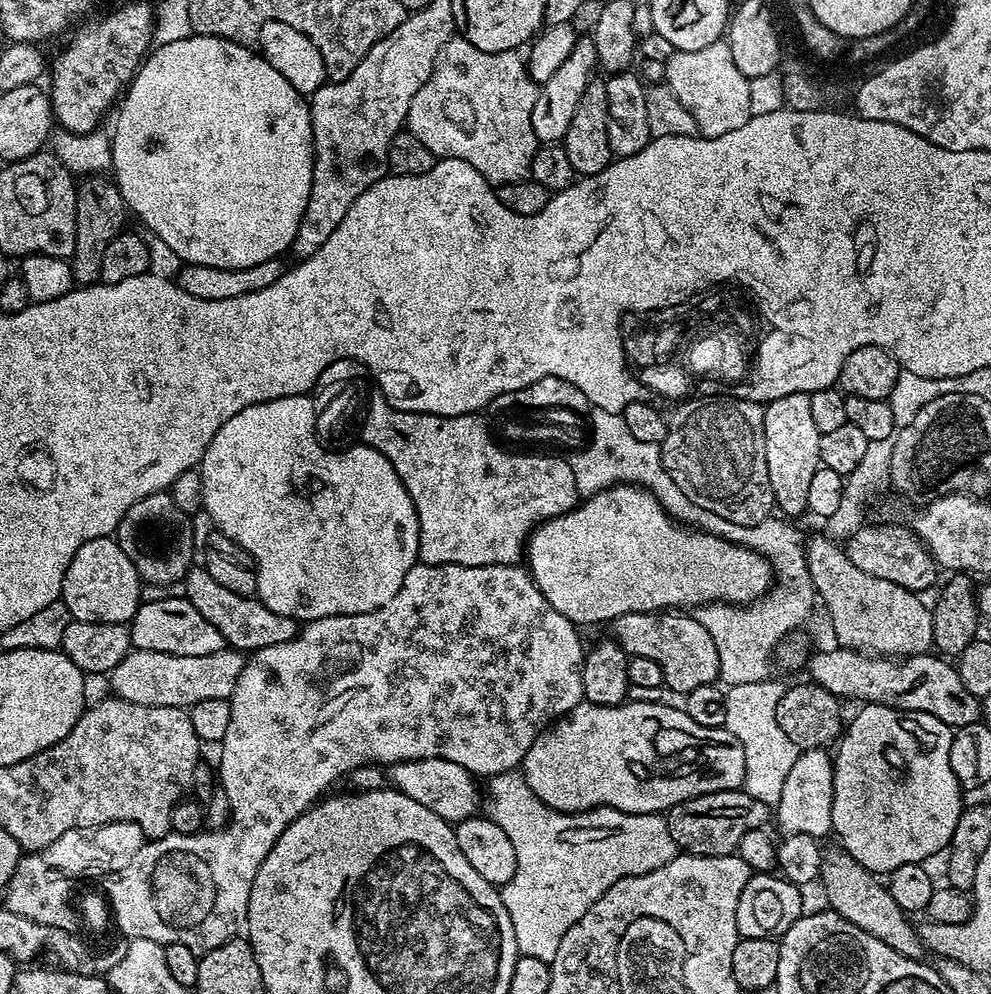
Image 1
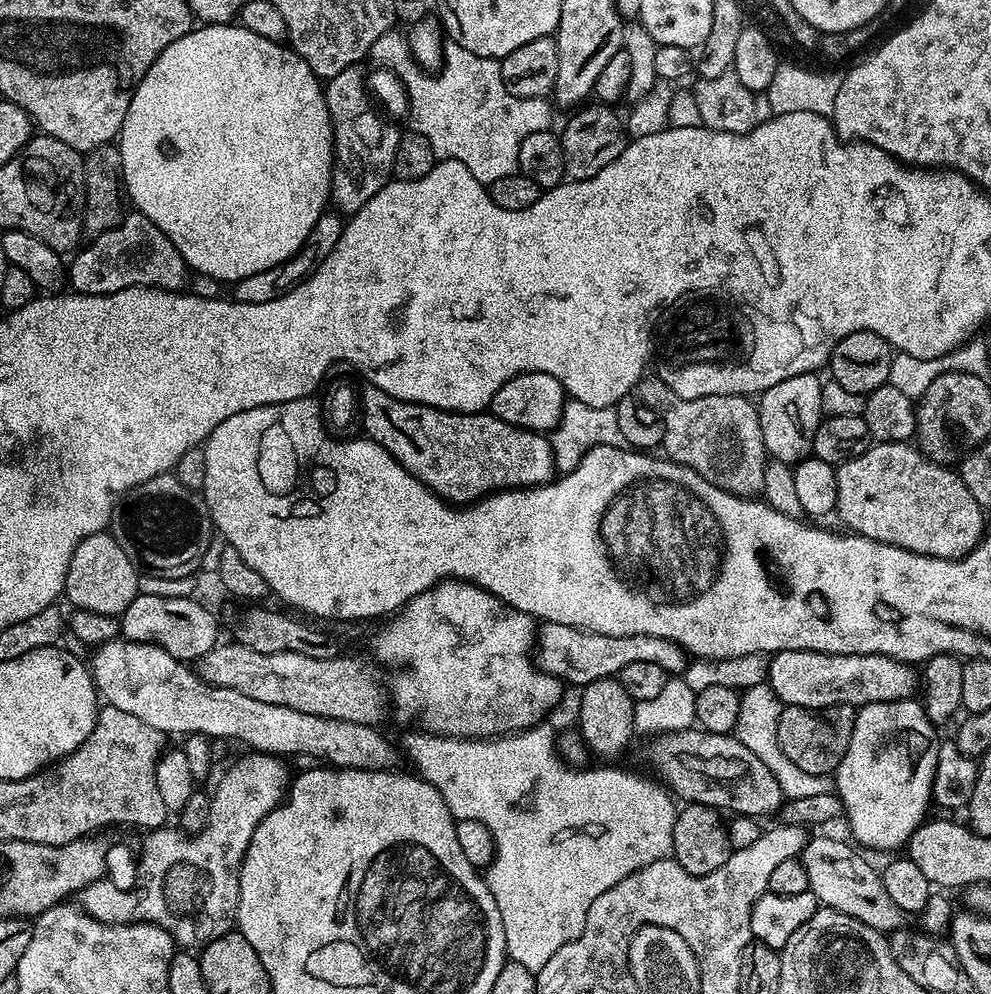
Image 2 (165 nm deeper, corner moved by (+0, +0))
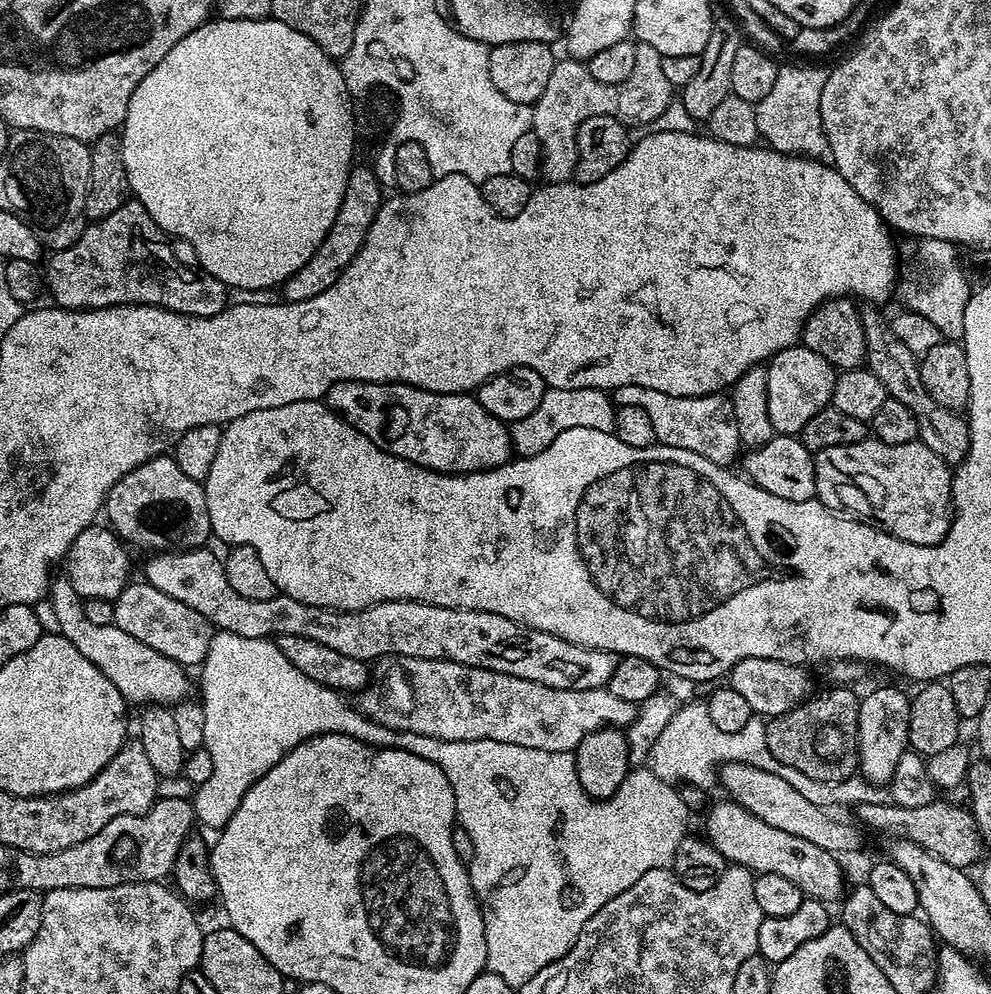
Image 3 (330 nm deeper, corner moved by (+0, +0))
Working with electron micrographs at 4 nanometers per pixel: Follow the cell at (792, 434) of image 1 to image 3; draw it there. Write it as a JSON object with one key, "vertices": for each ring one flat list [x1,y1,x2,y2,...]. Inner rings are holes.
{"vertices":[[803,346,784,348,776,353,767,365,768,393,766,406,770,410,773,433,782,436,796,436,818,410,832,403,832,391,836,381,837,369,833,368,822,354]]}

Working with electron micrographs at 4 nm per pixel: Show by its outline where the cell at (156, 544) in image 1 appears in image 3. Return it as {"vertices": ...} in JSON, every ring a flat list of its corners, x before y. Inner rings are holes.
{"vertices":[[172,454,150,458,142,462,142,466,130,470,130,474,126,474,118,482,114,482,104,500,103,511,106,516,108,512,107,523,121,540,129,545,137,544,140,548,152,548,148,550,153,553,189,552,195,548,205,547,209,543,207,540,213,539,204,485,201,481,188,477,179,468,175,455]]}

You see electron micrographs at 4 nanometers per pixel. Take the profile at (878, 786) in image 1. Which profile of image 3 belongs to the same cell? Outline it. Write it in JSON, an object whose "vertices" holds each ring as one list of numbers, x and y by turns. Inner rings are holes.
{"vertices":[[876,688,868,697,863,697,860,700,860,717,858,718,858,726,860,727,860,762,858,768,862,775,874,784,887,785,894,774,894,768,898,766,898,760,902,758,904,752,909,751,909,703,909,693,899,692,896,688]]}

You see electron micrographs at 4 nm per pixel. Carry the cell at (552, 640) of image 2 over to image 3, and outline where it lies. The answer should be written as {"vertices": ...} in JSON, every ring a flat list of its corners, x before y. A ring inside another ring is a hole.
{"vertices":[[203,547,189,552,158,552,149,555,149,560,144,564,143,579,150,586,162,590,162,594,178,598,178,602,190,606,190,610,198,610,198,614,202,614,202,618,206,618,213,629,221,632,254,639,278,636,310,638,314,642,322,642,322,646,330,646,330,650,338,650,338,654,346,654,349,658,358,658,365,662,375,662,394,655,423,660,453,660,466,666,489,668,502,674,510,674,514,678,526,678,530,682,542,682,542,686,554,686,558,690,603,688,610,682,610,674,614,674,618,659,616,653,566,642,554,634,526,628,510,618,502,618,502,614,434,606,417,600,387,600,364,608,361,612,335,612,333,608,310,606,306,602,298,602,298,598,279,594,274,598,266,598,266,602,254,602,254,598,246,598,232,589,226,579,223,559,208,551,207,547]]}

